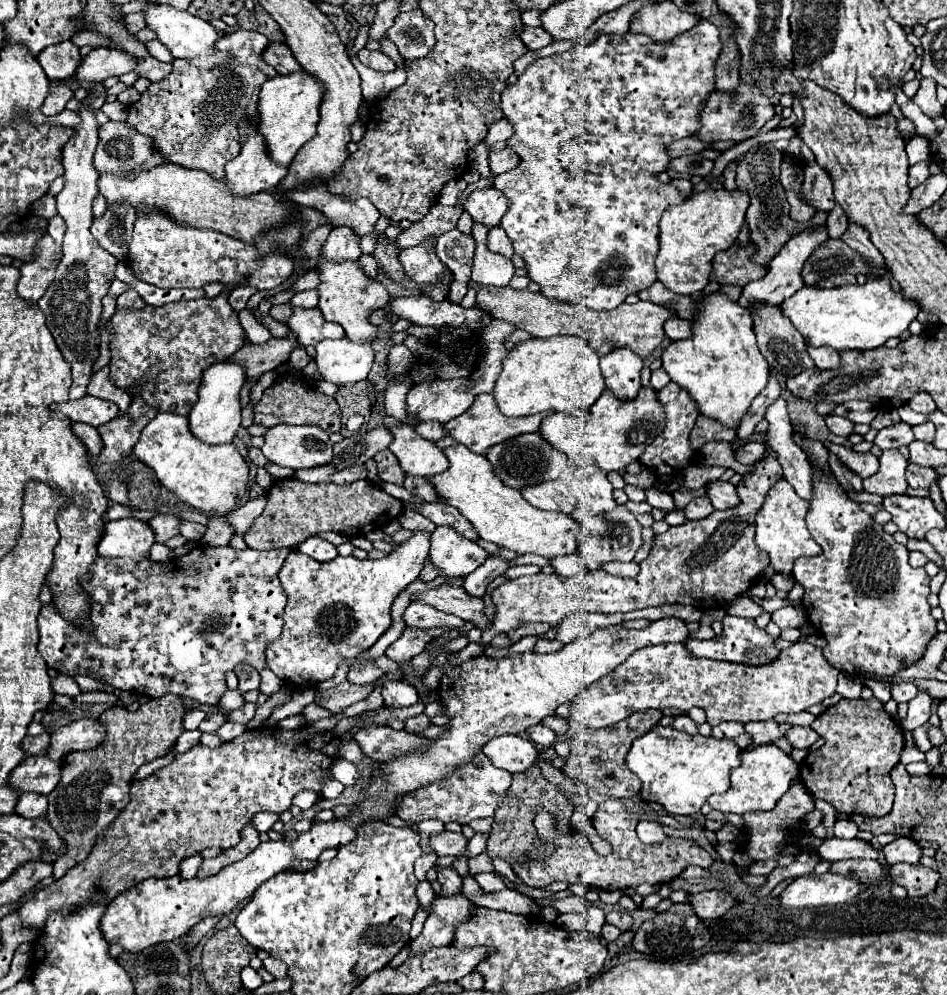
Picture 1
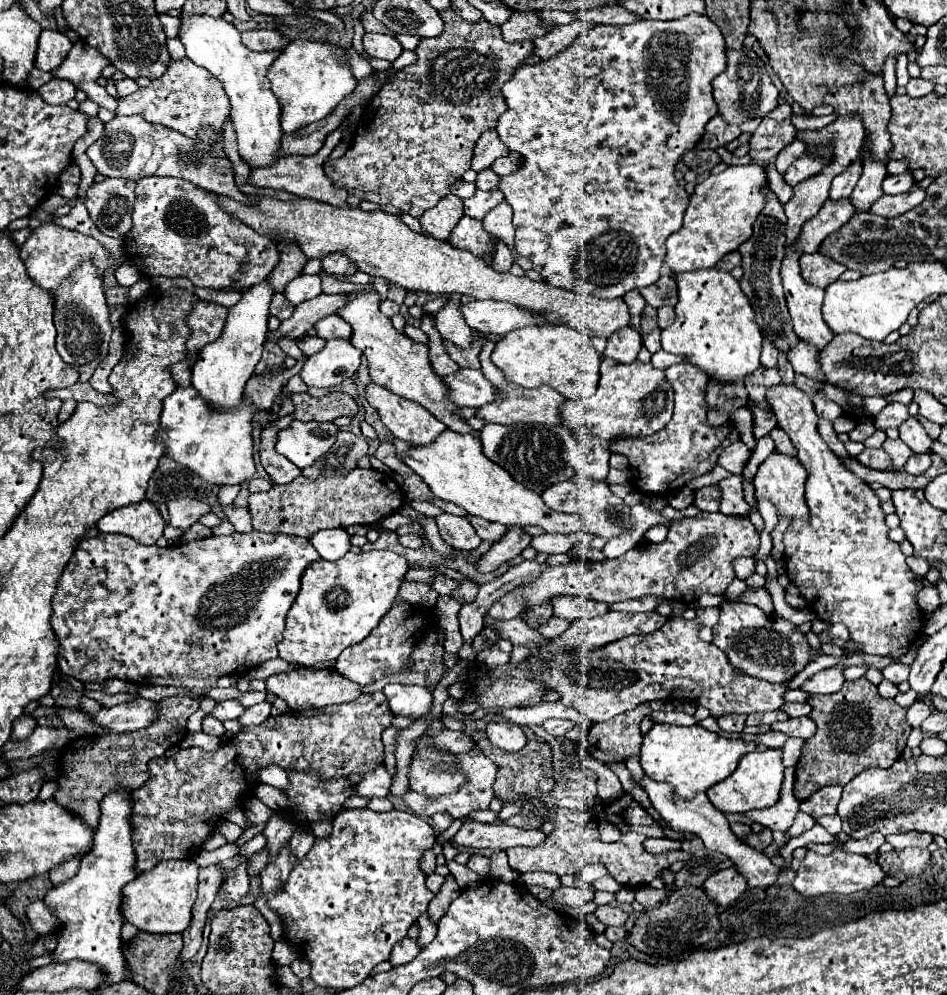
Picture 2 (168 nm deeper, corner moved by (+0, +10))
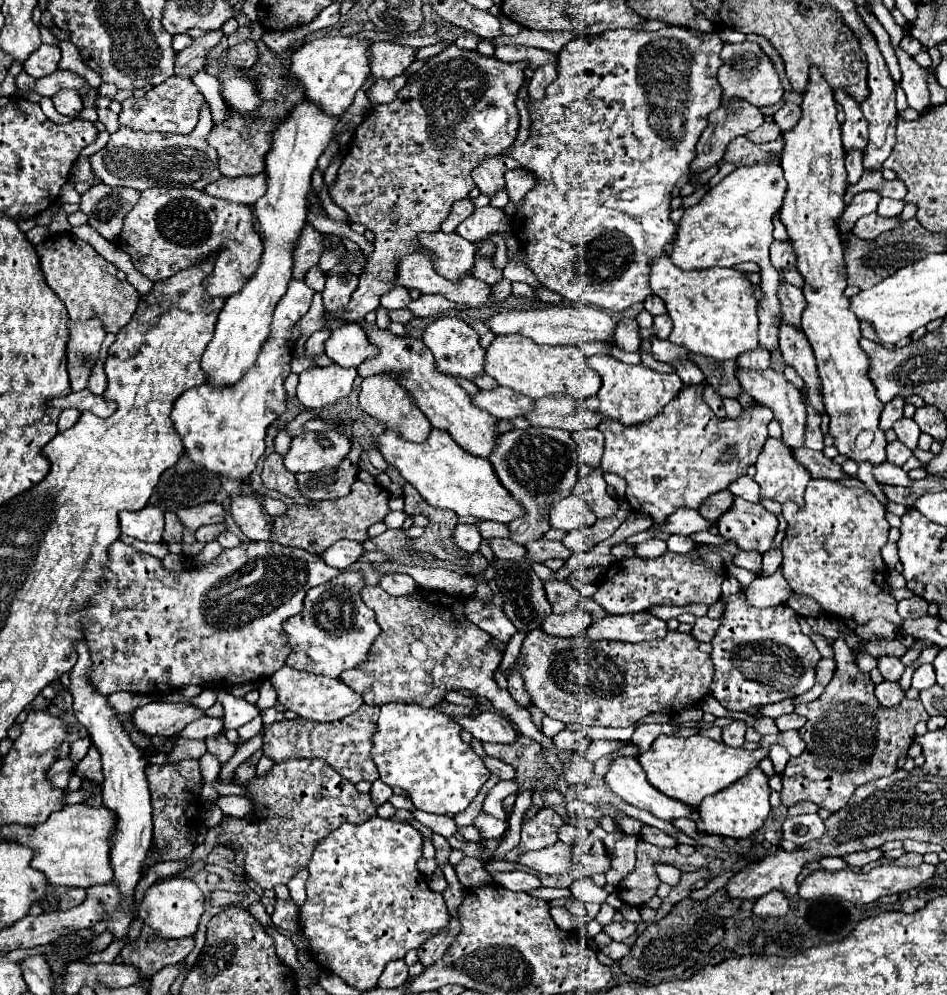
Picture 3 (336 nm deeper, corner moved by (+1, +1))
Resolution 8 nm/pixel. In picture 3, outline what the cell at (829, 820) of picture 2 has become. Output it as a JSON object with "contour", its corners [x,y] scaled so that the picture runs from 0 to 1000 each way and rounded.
{"contour":[[[839,819],[827,825],[825,837],[827,843],[839,849],[850,849],[859,843],[865,843],[871,837],[871,829],[865,819]]]}

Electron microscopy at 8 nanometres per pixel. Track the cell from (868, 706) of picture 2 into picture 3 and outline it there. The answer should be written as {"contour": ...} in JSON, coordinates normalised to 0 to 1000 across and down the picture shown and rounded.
{"contour":[[[888,638],[880,644],[880,656],[882,656],[880,662],[884,666],[884,674],[875,684],[875,688],[871,690],[869,698],[863,705],[839,711],[842,719],[852,721],[852,727],[844,733],[844,739],[852,747],[852,751],[844,761],[839,763],[835,761],[829,771],[827,793],[825,793],[825,805],[829,811],[835,811],[837,807],[844,805],[859,805],[865,811],[875,813],[878,817],[892,811],[907,789],[913,789],[928,781],[937,781],[947,773],[947,765],[951,761],[958,761],[958,753],[966,743],[966,729],[970,725],[981,723],[970,703],[951,703],[951,707],[945,711],[932,711],[922,696],[922,686],[918,678],[905,670],[901,654]]]}

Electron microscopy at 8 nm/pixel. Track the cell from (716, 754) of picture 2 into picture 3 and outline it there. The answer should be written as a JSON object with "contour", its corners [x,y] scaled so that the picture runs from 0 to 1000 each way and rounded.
{"contour":[[[698,739],[690,745],[687,753],[675,759],[675,767],[692,793],[698,793],[700,799],[715,803],[723,809],[738,811],[740,805],[749,799],[759,797],[761,793],[780,785],[787,777],[801,769],[803,764],[810,761],[812,753],[800,752],[789,754],[785,751],[776,753],[761,745],[753,745],[740,739],[732,741],[706,741]]]}

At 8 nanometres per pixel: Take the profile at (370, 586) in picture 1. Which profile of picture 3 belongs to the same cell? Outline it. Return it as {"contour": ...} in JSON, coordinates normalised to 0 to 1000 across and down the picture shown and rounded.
{"contour":[[[362,574],[354,582],[324,594],[320,614],[299,626],[309,652],[303,662],[305,670],[333,678],[358,680],[364,672],[379,670],[388,664],[390,652],[402,636],[402,630],[381,604],[379,594],[383,588],[381,576]]]}

